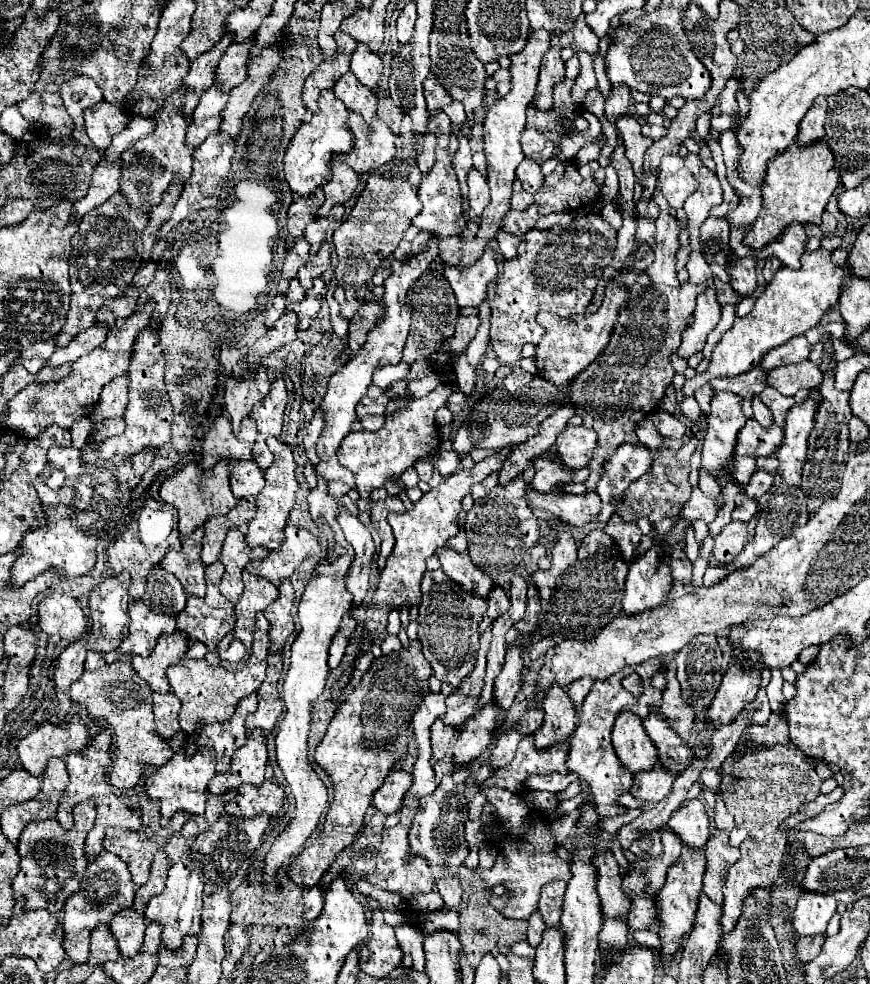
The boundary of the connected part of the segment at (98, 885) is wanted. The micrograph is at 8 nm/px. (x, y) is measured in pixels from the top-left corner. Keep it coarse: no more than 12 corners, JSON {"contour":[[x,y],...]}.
{"contour":[[101,852],[63,906],[63,948],[87,960],[91,930],[131,908],[127,864]]}

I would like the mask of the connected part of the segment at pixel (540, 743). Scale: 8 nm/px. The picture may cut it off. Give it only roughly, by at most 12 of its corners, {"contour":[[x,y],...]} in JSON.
{"contour":[[559,684],[543,698],[535,746],[567,742],[577,710]]}

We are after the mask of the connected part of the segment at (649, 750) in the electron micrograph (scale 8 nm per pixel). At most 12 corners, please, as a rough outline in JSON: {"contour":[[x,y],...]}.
{"contour":[[631,712],[615,720],[613,748],[631,774],[659,762],[643,722]]}

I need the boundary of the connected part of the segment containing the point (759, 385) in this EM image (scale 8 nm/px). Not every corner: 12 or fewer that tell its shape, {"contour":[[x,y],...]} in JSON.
{"contour":[[753,368],[733,378],[709,382],[747,400],[767,386],[767,374]]}

